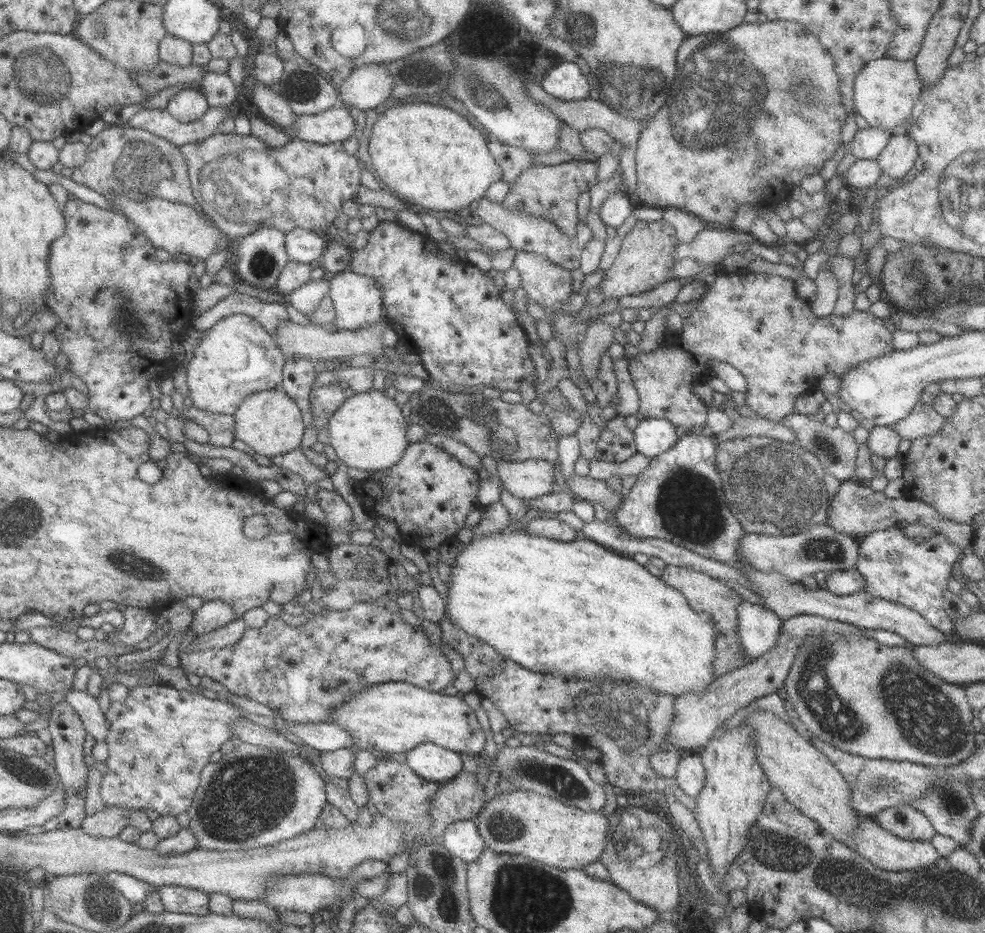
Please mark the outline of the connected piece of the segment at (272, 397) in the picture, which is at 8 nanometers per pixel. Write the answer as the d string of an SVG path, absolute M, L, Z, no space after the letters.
M280 388L257 391L243 398L232 415L235 419L234 434L257 454L267 458L276 454L285 454L300 446L303 436L303 414L289 395Z

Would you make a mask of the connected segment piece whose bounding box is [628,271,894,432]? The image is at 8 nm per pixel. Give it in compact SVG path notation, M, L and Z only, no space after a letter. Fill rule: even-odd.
M738 271L731 273L725 272L725 274L717 274L715 276L714 282L711 285L706 285L705 292L700 298L699 304L695 309L693 309L689 316L682 318L682 325L679 332L673 334L666 333L665 341L654 348L651 352L638 352L633 357L628 359L628 373L630 374L633 386L638 394L638 412L646 418L661 418L671 422L673 427L683 427L687 432L690 428L703 428L707 422L707 404L701 402L695 393L691 390L694 382L699 382L707 377L710 377L710 364L712 360L718 360L719 362L726 362L736 368L746 380L747 390L744 392L744 402L751 411L761 417L761 419L769 420L775 423L779 423L781 419L794 413L794 402L795 399L807 390L815 388L817 386L817 377L823 376L828 372L833 372L836 374L843 374L848 368L859 364L860 362L868 361L872 358L877 358L887 354L894 350L892 345L892 334L885 329L883 322L881 321L881 315L876 313L869 314L868 310L858 311L856 309L851 309L849 313L843 316L831 313L826 317L815 316L810 309L810 303L806 300L799 299L795 295L795 285L794 280L783 280L779 276L773 276L773 274L757 274L748 273L743 276L743 274Z

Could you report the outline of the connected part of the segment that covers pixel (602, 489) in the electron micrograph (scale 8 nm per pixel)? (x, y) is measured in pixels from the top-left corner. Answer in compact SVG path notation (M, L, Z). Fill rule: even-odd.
M573 475L564 481L570 496L579 496L583 500L596 502L609 511L609 514L622 501L623 492L614 492L608 488L605 481L595 480L589 475Z

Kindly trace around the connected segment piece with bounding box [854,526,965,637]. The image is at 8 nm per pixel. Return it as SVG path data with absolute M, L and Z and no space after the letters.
M895 526L864 535L858 544L854 569L865 579L862 590L867 594L905 606L917 612L931 627L954 637L953 625L943 609L943 593L947 588L947 578L953 576L956 558L961 560L964 552L940 534L915 544Z

